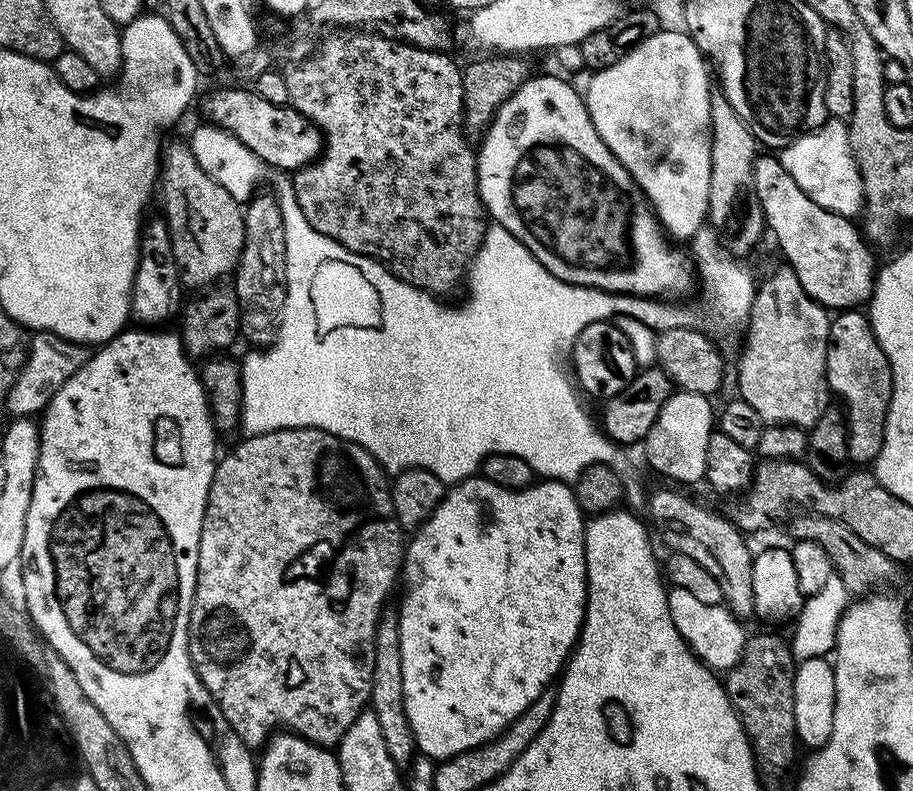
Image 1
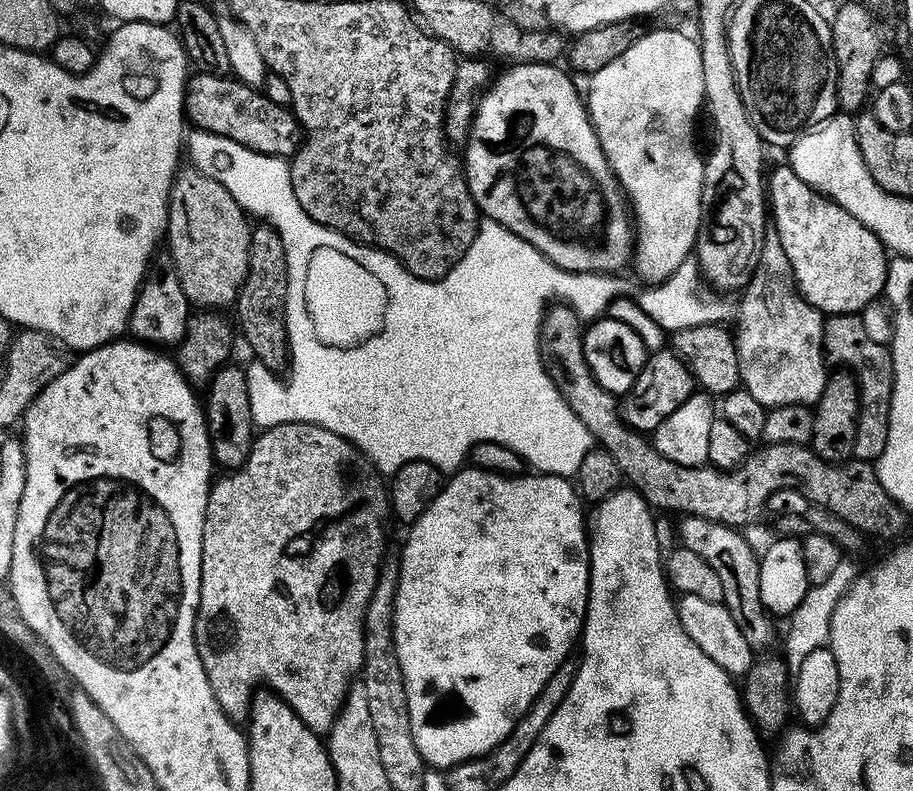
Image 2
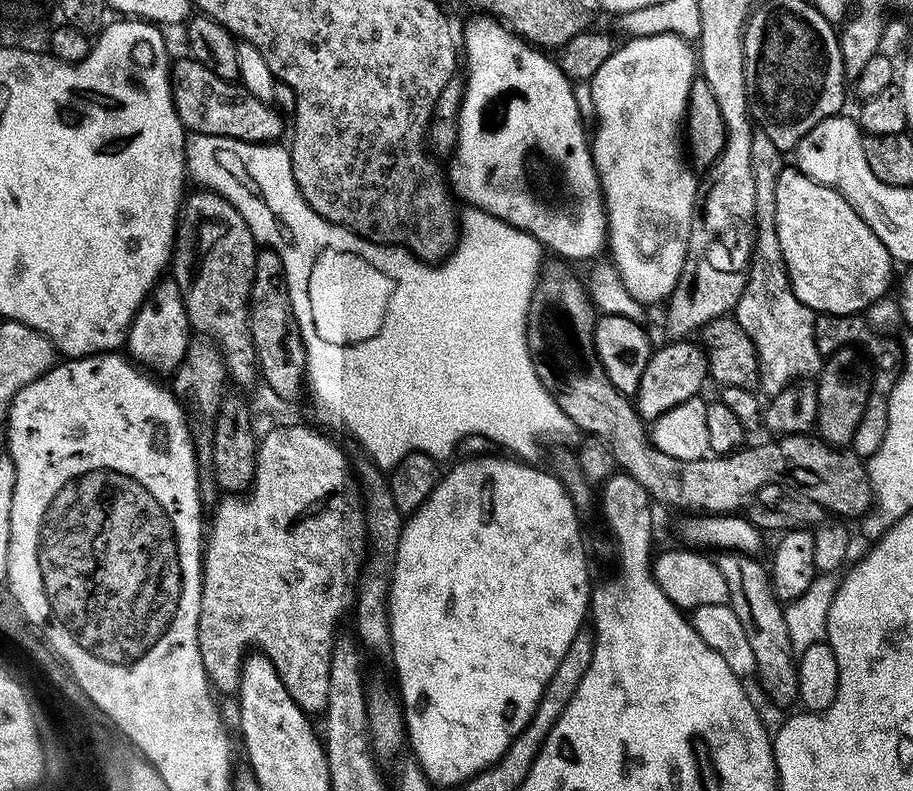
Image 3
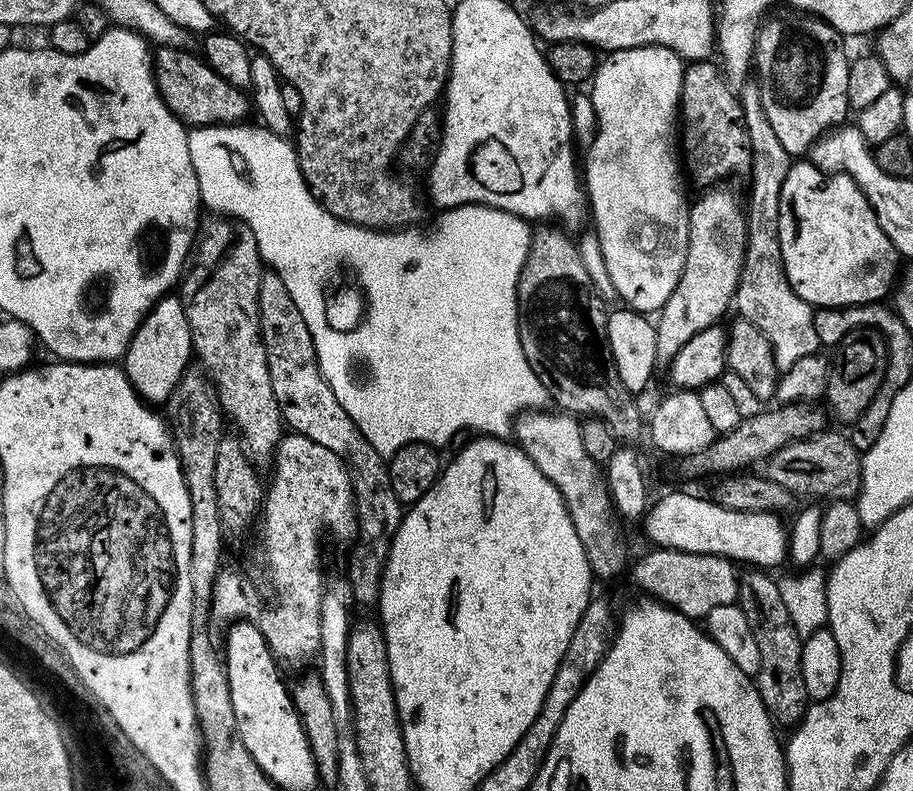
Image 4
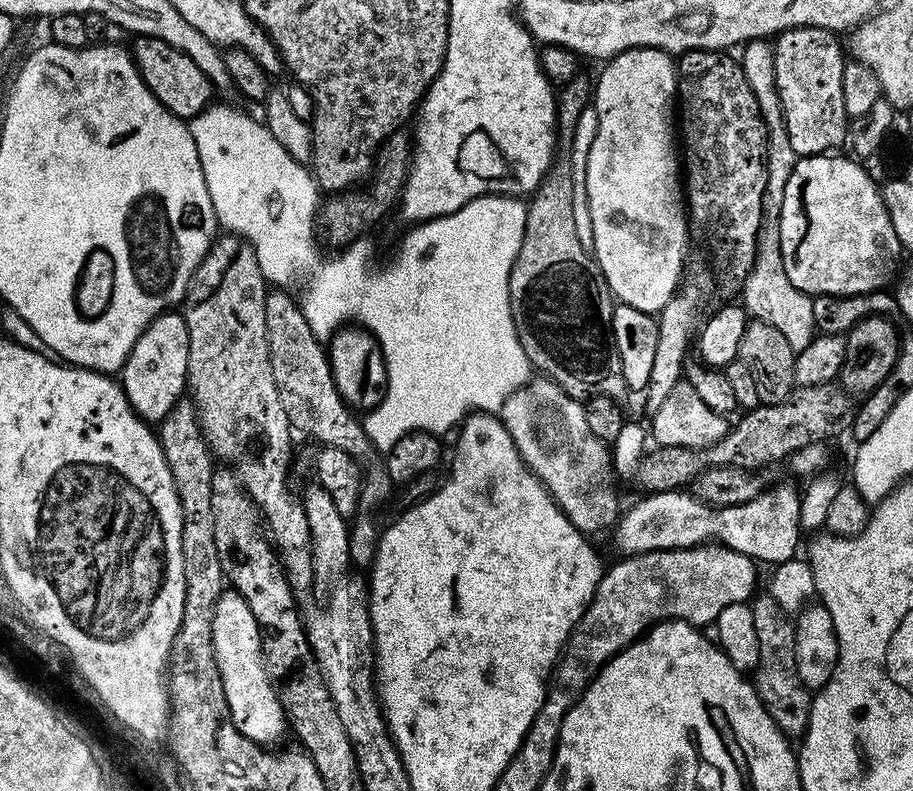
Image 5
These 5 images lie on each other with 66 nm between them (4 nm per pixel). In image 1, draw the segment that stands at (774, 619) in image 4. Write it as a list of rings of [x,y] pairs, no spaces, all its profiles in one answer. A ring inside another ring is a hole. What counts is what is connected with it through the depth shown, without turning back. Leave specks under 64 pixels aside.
[[[664,486],[661,492],[647,497],[646,512],[652,515],[651,527],[673,553],[692,558],[711,574],[721,587],[723,603],[735,614],[736,619],[748,622],[754,616],[754,570],[752,569],[753,549],[748,549],[745,533],[736,527],[726,515],[719,516],[712,508],[683,496],[672,486]]]

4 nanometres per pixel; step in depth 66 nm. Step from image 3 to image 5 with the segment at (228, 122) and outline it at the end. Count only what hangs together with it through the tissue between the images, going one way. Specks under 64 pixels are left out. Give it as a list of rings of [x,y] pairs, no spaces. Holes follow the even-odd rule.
[[[137,35],[133,40],[136,41],[130,44],[130,55],[136,62],[144,85],[151,90],[154,98],[158,98],[158,102],[162,102],[162,106],[166,106],[166,110],[188,122],[209,107],[211,100],[208,99],[214,95],[212,83],[185,52],[162,42],[162,38]]]

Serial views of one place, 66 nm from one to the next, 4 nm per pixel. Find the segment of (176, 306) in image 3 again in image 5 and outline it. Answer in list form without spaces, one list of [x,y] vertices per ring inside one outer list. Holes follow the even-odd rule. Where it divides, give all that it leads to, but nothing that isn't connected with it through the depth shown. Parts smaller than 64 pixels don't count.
[[[169,310],[150,326],[134,342],[128,361],[122,369],[122,387],[130,406],[145,422],[159,422],[167,418],[172,408],[181,403],[188,383],[188,355],[190,338],[186,322],[179,311]]]

